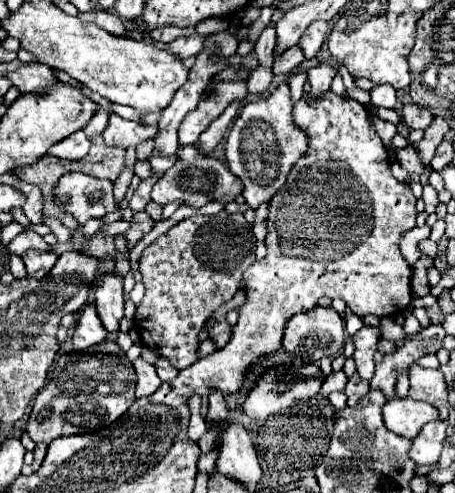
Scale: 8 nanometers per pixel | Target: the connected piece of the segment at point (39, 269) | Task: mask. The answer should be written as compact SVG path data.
M25 250L23 252L23 262L27 268L27 274L31 278L45 278L45 274L53 268L53 264L57 262L57 254L55 252L39 252L39 250Z

